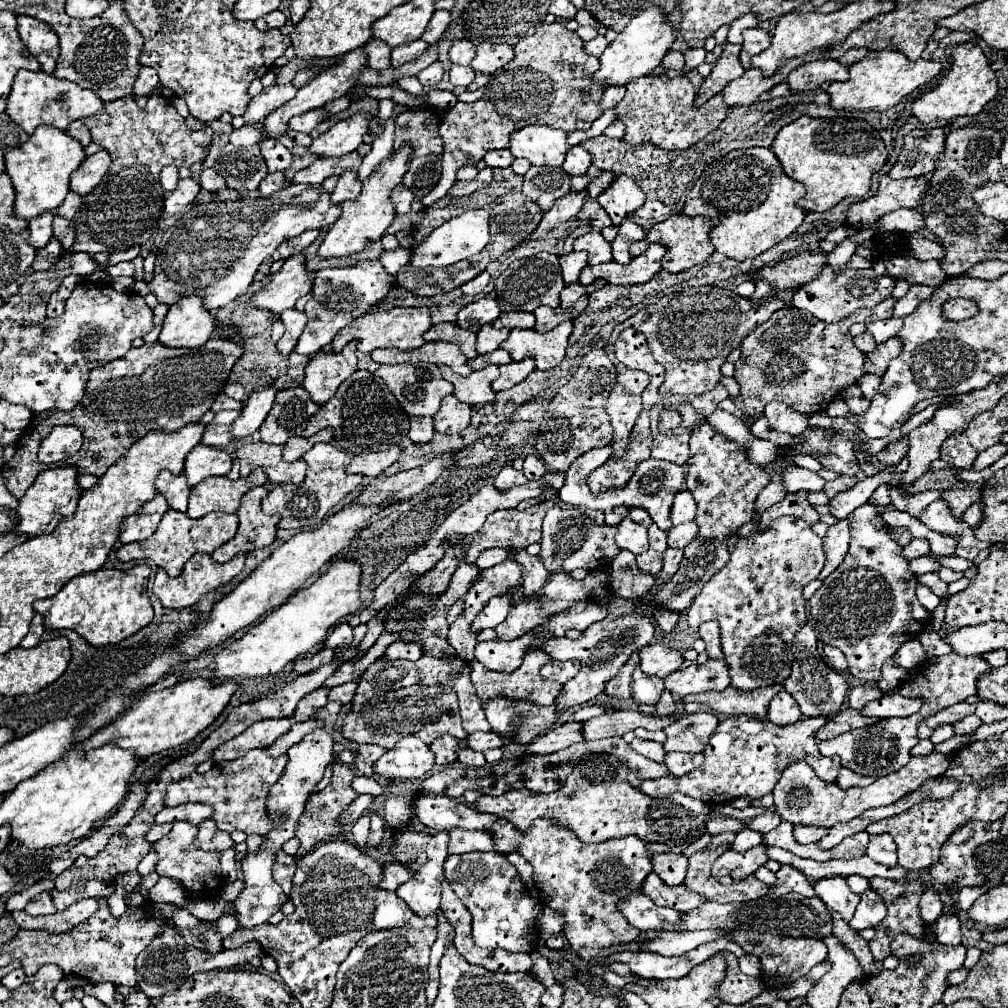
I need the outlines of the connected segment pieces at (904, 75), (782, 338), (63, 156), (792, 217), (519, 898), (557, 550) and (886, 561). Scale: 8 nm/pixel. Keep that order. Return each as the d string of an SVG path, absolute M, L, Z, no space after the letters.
M882 49L882 51L870 51L862 61L850 65L850 79L844 83L824 83L822 89L830 93L830 105L834 109L846 109L846 111L886 111L894 105L898 105L904 97L908 97L914 89L924 87L930 83L942 69L940 61L926 61L916 59L910 61L906 55Z
M888 297L874 309L858 309L846 321L840 321L834 325L820 321L820 319L812 317L808 311L802 311L796 307L784 307L784 309L774 311L772 317L768 321L764 321L762 325L758 325L740 345L742 355L734 365L736 367L734 379L740 383L740 395L734 399L736 407L744 415L750 415L750 417L760 417L764 407L772 401L782 401L802 415L826 411L830 401L834 401L838 395L842 395L842 391L848 385L856 383L856 379L860 375L864 375L864 371L862 371L864 355L854 347L854 343L848 335L848 327L852 323L870 323L870 321L878 321L878 319L888 319L892 315L894 303L896 303L896 299Z
M38 127L30 139L6 153L6 175L12 179L16 189L16 215L22 219L32 219L44 211L58 209L70 191L70 175L84 163L84 147L70 137L66 131L56 127Z
M736 149L704 169L686 195L684 213L718 217L720 225L714 227L710 235L712 245L718 253L724 253L736 261L744 261L758 257L802 225L806 211L796 207L796 201L802 199L804 193L806 191L798 181L784 175L772 149Z
M464 853L448 855L444 863L444 875L452 885L456 897L466 905L472 915L472 939L478 947L500 947L504 951L532 953L538 945L536 915L540 901L530 897L518 873L500 853Z
M552 507L546 511L546 517L542 521L542 551L538 559L544 563L544 567L550 573L556 571L574 571L578 567L584 567L588 571L594 571L610 563L610 559L620 551L614 543L616 527L608 525L596 525L596 515L602 515L600 511L592 511L586 507Z
M864 503L858 509L854 509L846 521L850 523L850 549L844 559L844 563L828 577L822 581L822 587L810 597L810 615L814 621L814 629L818 637L828 643L838 647L846 659L850 673L858 677L860 681L874 683L880 679L882 665L886 659L890 659L902 643L916 639L924 627L928 625L930 611L922 607L916 599L916 575L910 571L908 561L902 557L902 547L894 543L888 535L888 525L882 521L878 515L876 505Z

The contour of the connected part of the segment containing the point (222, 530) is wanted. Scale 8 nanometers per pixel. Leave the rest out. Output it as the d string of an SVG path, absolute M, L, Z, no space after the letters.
M170 509L156 533L146 539L146 541L140 541L140 543L128 543L128 545L122 545L118 551L116 551L116 557L120 561L140 561L140 559L150 559L154 561L158 567L166 569L166 573L170 577L178 577L182 573L182 567L186 565L186 561L202 551L202 553L212 553L216 547L224 545L226 541L230 541L234 535L236 535L236 529L238 529L238 517L234 513L208 513L200 519L190 519L186 513L182 511L174 511Z

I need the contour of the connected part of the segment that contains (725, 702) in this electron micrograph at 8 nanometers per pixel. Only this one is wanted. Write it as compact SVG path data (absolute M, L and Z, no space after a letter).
M782 685L754 689L754 691L738 691L734 687L728 687L724 691L706 691L698 695L688 695L684 697L684 701L704 703L712 711L724 715L748 715L748 717L764 719L768 713L768 703L780 689Z

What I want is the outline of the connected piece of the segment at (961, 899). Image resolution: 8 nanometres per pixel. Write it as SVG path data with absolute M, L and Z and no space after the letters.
M974 887L960 889L960 891L954 895L956 907L958 907L960 911L966 911L966 907L970 907L970 903L974 903L974 899L978 899L978 895L982 895L982 893L984 893L982 889L974 889Z

